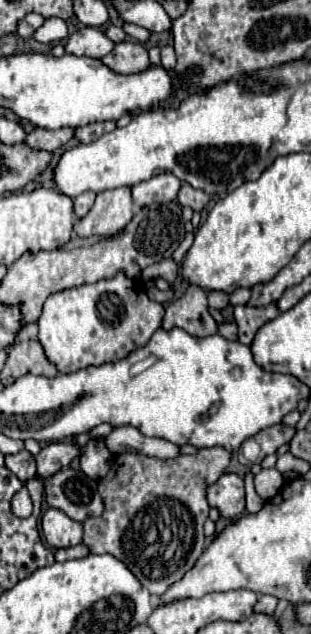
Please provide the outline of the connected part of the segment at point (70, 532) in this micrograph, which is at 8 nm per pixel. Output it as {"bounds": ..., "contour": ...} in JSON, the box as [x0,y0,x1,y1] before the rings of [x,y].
{"bounds":[41,508,83,548],"contour":[[[49,508],[41,518],[43,536],[49,546],[53,548],[69,548],[81,544],[83,538],[83,526],[81,522],[75,522],[59,508]]]}

